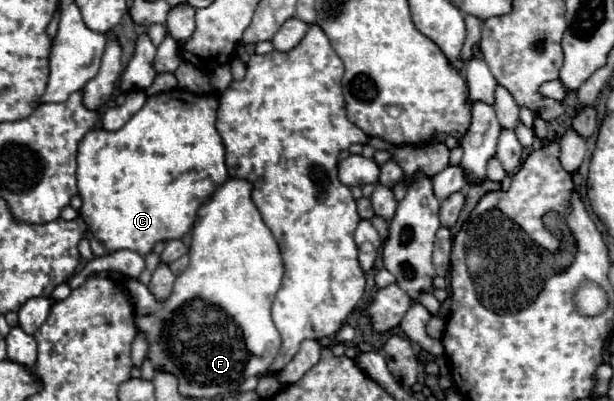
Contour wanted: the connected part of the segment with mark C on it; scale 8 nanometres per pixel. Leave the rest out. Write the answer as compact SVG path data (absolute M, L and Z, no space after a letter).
M173 89L149 97L143 109L139 109L119 131L97 127L83 137L77 151L77 185L83 199L79 213L91 235L101 241L107 251L129 249L147 255L157 241L183 239L183 235L191 231L197 209L209 201L227 179L225 147L215 129L217 105L219 99L215 93L193 95L189 91Z

